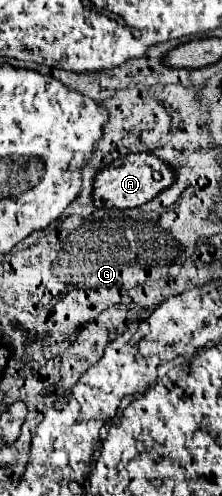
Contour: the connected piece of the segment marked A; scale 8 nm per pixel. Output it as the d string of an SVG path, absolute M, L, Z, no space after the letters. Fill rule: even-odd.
M140 152L140 154L128 154L118 160L114 160L108 168L98 172L96 184L94 184L94 204L96 208L136 208L146 204L148 200L154 200L162 190L170 188L176 180L176 172L172 166L168 166L164 160L160 160L152 152ZM152 166L162 166L162 180L156 182L152 178Z

